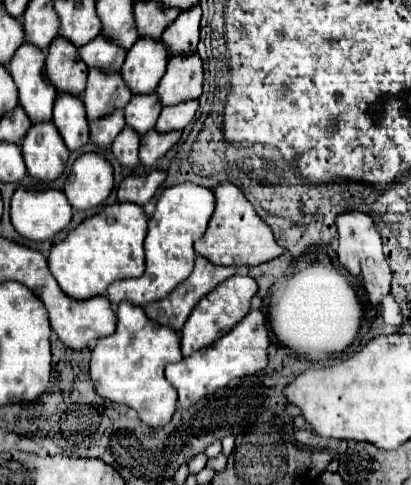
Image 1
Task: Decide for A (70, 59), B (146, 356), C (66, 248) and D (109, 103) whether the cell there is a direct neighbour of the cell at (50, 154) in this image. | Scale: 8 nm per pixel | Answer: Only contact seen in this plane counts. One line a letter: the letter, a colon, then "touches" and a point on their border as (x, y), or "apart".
A: apart
B: apart
C: apart
D: apart

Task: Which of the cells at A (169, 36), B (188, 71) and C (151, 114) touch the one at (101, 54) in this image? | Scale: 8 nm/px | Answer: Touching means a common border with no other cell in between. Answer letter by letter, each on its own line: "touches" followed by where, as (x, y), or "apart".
A: apart
B: apart
C: apart

